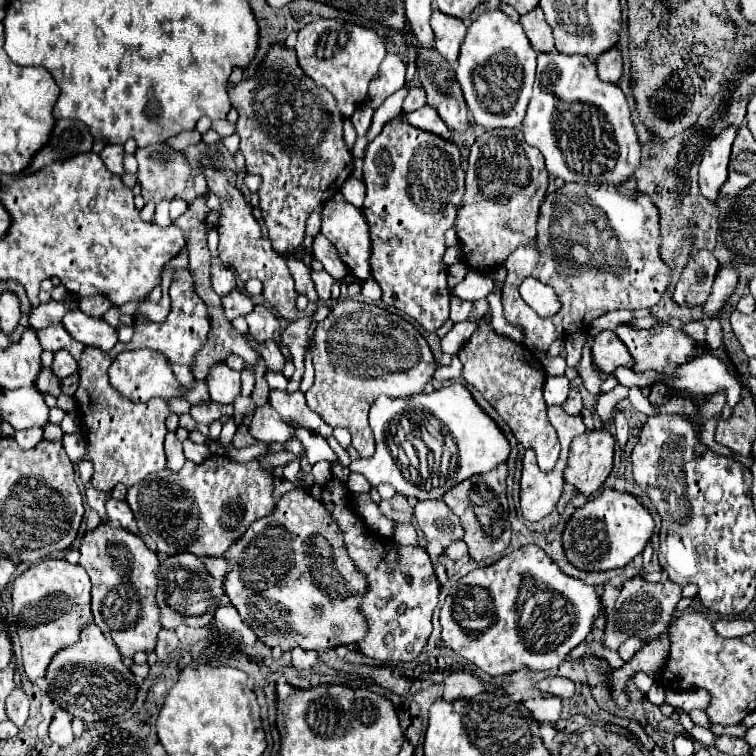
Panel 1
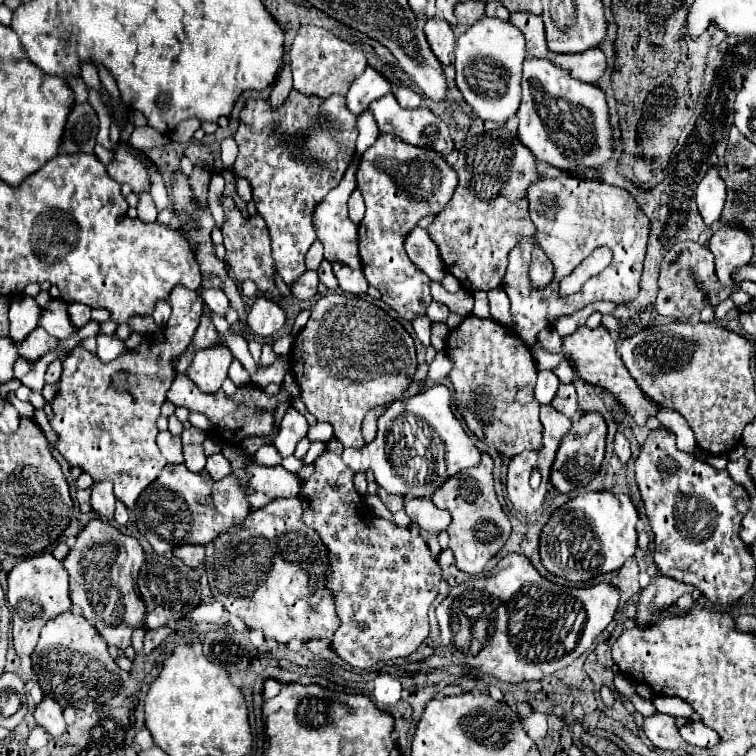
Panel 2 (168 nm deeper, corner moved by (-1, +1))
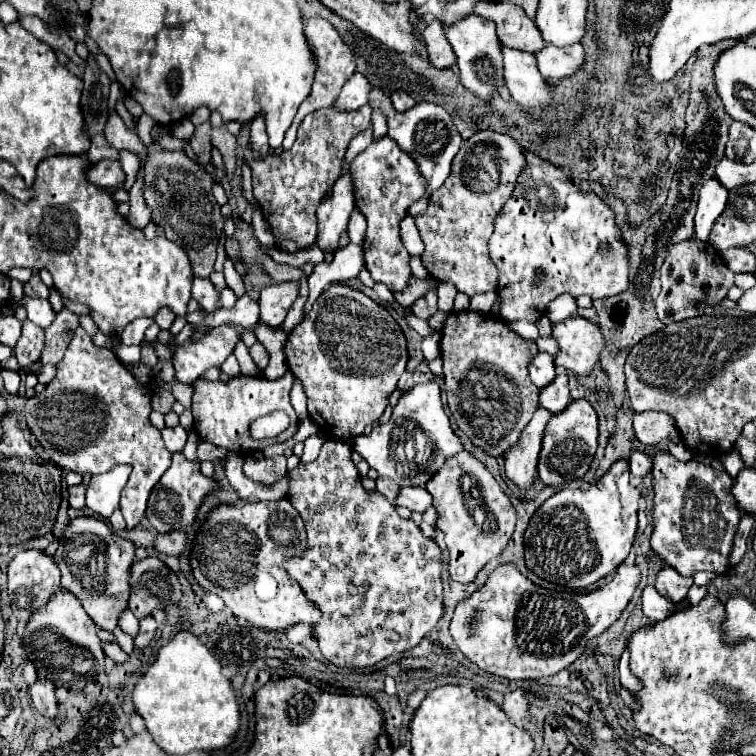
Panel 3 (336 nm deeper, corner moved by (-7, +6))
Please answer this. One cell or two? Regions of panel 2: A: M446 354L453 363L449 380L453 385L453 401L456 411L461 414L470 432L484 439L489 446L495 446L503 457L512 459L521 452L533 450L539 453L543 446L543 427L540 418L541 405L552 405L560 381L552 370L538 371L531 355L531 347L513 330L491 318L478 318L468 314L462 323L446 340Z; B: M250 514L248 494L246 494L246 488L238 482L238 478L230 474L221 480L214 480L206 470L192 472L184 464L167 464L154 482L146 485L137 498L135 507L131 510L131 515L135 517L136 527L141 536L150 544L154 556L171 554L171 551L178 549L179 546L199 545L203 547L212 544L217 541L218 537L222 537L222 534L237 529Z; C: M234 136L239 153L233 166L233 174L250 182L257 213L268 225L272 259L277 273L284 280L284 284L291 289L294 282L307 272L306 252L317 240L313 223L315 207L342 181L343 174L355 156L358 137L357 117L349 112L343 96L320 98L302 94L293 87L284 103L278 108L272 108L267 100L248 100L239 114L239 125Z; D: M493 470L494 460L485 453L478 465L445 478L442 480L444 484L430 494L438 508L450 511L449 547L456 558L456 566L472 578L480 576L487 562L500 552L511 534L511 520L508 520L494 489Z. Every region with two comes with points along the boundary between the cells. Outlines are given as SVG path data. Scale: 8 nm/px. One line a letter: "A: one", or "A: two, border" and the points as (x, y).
A: two, border (538, 371), (533, 394), (540, 405)
B: one
C: one
D: one

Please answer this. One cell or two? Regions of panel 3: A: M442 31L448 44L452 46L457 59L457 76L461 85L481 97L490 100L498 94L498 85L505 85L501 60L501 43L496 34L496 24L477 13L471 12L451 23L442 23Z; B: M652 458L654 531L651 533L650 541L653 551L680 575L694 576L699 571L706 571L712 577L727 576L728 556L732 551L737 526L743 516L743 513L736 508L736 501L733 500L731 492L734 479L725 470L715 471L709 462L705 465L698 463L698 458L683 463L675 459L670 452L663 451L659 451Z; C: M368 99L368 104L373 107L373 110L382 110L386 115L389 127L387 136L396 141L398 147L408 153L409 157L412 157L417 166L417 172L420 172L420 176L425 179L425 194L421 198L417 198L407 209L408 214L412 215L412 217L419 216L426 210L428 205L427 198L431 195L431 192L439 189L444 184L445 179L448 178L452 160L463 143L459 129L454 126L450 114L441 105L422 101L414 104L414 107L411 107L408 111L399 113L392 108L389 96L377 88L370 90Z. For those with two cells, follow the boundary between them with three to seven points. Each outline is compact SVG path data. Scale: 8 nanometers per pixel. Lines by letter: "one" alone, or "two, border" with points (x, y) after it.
A: one
B: one
C: one

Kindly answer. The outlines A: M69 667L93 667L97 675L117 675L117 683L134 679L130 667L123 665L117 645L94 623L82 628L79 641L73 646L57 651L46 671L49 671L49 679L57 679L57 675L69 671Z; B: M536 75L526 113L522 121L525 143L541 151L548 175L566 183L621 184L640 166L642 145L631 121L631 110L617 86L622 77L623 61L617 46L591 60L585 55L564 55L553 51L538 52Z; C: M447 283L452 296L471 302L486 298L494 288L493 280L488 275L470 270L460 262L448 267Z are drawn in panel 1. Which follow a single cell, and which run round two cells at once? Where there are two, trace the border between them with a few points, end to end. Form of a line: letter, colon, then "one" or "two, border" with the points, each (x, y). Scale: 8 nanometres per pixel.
A: one
B: two, border (594, 59), (596, 74), (602, 80), (615, 84)
C: two, border (468, 268), (465, 276), (451, 289)

